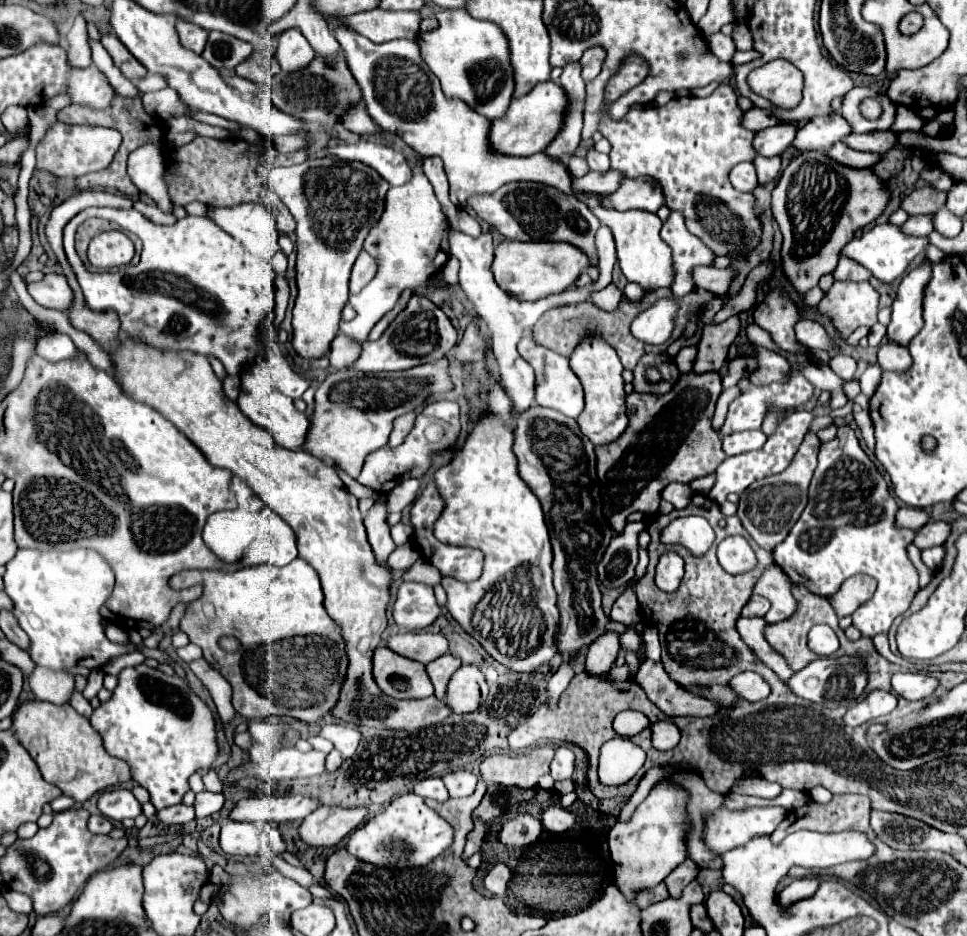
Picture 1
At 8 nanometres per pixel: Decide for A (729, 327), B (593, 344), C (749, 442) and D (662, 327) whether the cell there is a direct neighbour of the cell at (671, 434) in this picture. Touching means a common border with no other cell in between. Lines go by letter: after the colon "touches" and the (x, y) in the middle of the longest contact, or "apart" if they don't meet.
A: touches (705, 372)
B: touches (625, 427)
C: touches (722, 448)
D: apart

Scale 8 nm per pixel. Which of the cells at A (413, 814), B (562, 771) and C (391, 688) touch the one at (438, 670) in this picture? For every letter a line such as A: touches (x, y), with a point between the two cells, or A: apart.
A: apart
B: apart
C: touches (429, 679)

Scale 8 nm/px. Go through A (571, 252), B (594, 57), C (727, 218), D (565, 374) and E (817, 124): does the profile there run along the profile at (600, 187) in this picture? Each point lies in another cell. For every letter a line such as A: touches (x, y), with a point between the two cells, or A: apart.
A: apart
B: apart
C: touches (618, 171)
D: apart
E: apart

